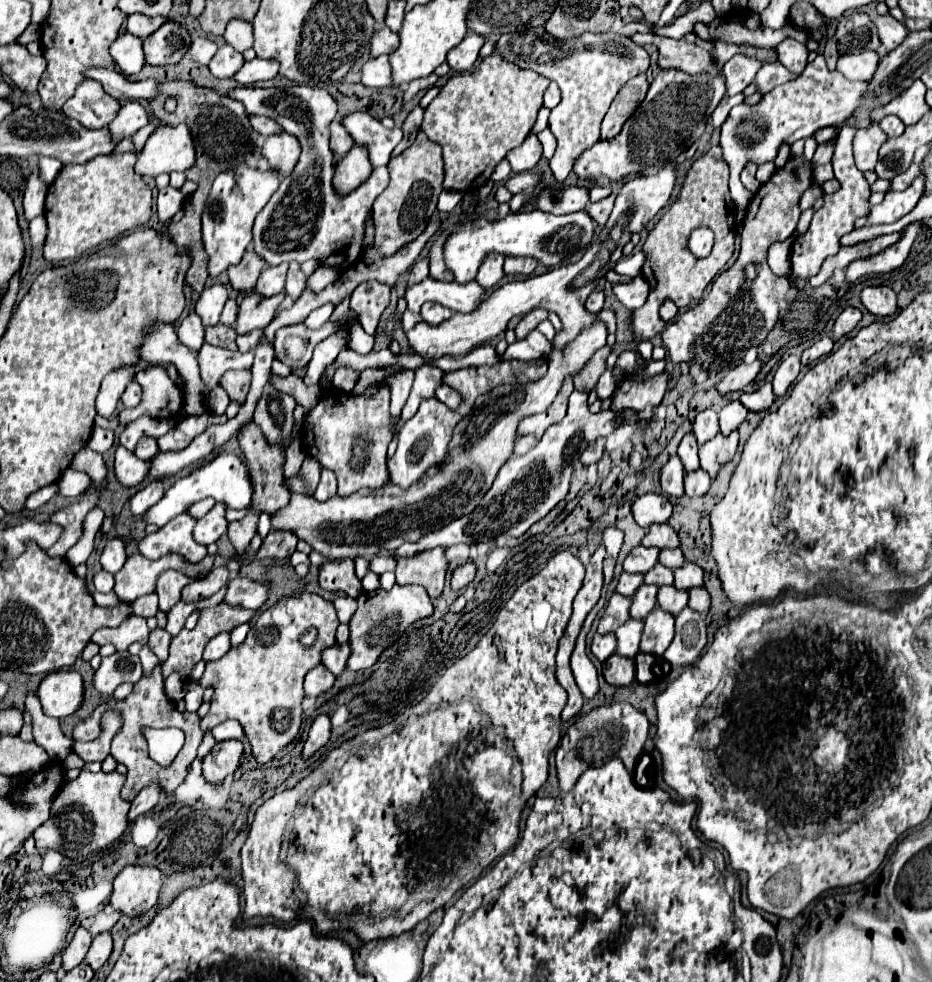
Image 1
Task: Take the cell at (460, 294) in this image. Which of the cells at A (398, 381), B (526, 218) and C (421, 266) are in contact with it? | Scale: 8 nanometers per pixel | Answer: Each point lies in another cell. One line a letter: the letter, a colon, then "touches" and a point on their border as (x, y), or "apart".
A: apart
B: touches (464, 282)
C: touches (419, 282)

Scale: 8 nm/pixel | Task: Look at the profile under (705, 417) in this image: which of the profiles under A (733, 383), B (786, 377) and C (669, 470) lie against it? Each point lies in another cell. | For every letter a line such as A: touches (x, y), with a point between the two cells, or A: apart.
A: apart
B: apart
C: apart

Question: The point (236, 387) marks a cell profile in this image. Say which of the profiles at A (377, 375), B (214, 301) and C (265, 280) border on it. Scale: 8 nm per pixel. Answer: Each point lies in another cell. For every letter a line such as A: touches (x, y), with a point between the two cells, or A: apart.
A: apart
B: apart
C: apart

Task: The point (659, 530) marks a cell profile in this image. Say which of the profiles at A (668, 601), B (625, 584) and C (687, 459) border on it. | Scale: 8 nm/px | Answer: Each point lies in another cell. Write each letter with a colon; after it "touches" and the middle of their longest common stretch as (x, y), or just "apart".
A: apart
B: apart
C: apart

